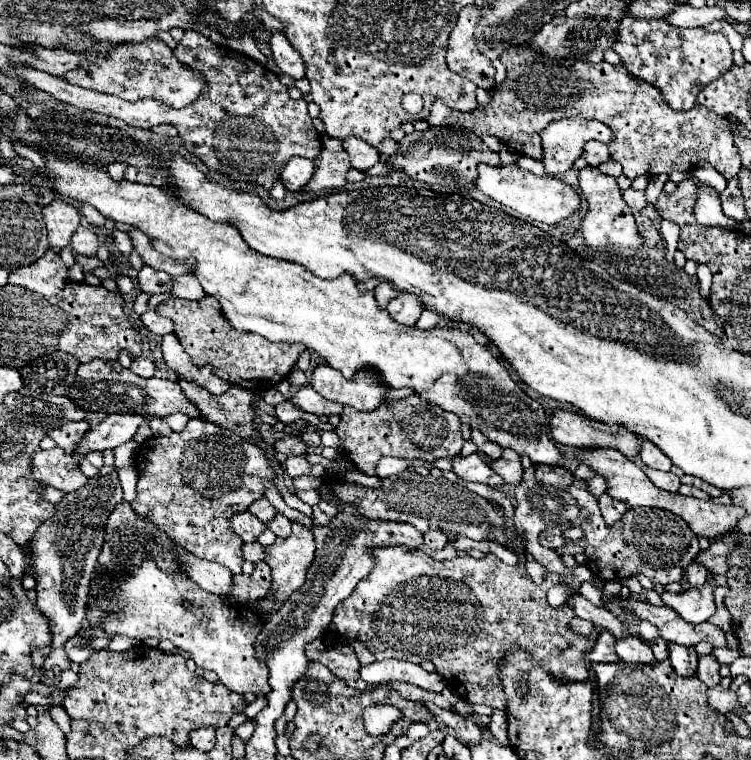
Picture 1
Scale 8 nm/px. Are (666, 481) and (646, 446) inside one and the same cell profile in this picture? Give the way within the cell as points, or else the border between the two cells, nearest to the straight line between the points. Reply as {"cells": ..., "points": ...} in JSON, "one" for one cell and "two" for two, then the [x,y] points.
{"cells":"two","points":[[644,466],[650,467],[652,468],[652,470],[670,472]]}

